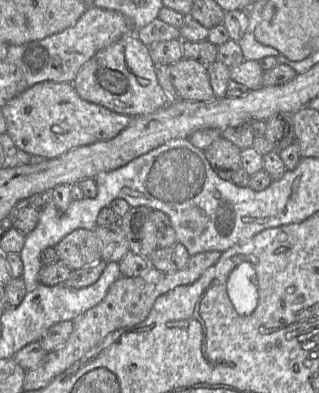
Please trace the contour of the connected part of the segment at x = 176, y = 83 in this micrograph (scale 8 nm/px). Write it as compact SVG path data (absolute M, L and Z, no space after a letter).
M181 59L169 66L170 79L178 99L211 101L215 98L207 66L196 60Z

